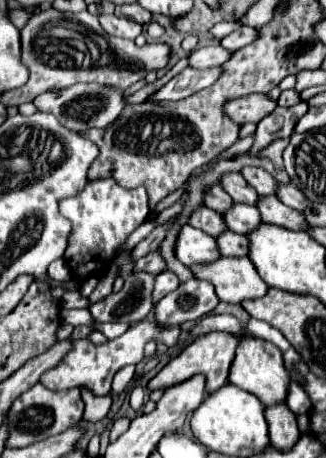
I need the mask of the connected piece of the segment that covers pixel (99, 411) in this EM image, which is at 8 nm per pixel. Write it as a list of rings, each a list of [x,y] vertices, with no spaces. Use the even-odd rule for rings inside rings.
[[[79,389],[79,391],[81,391],[81,397],[83,397],[83,401],[85,401],[83,421],[85,421],[85,423],[101,421],[101,419],[109,413],[109,407],[111,407],[111,395],[97,397],[97,395],[89,393],[87,389]]]

